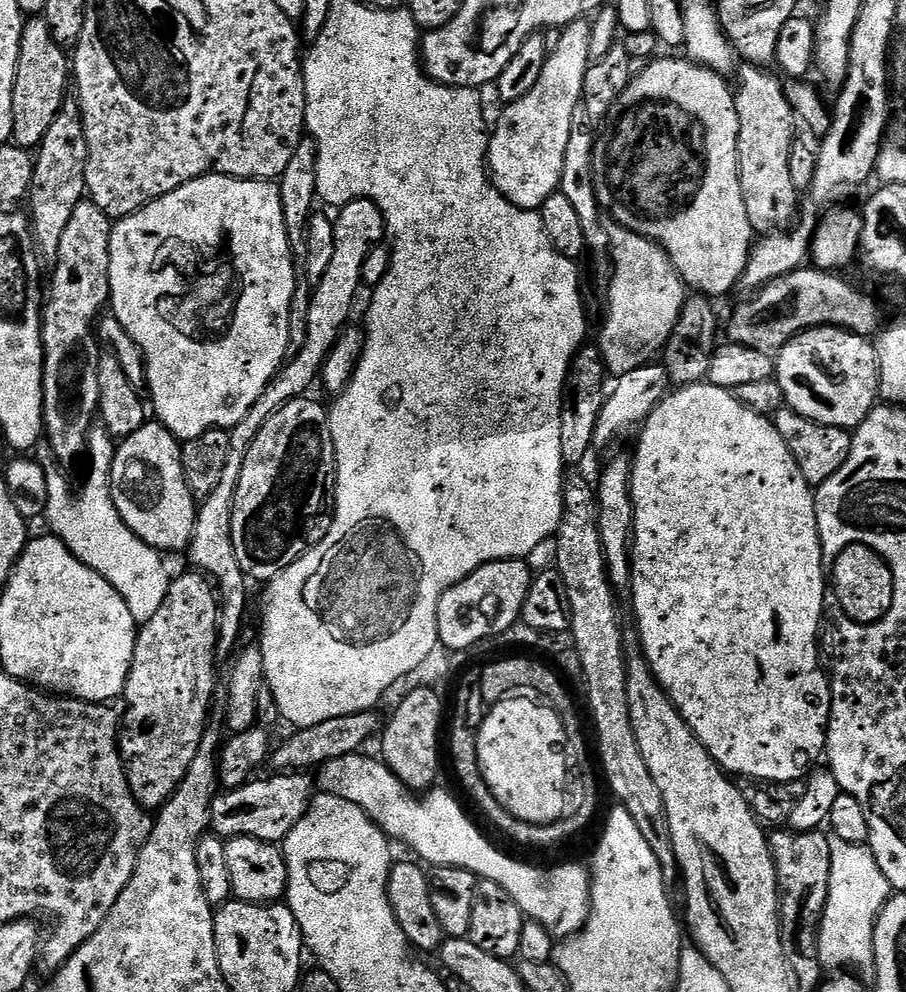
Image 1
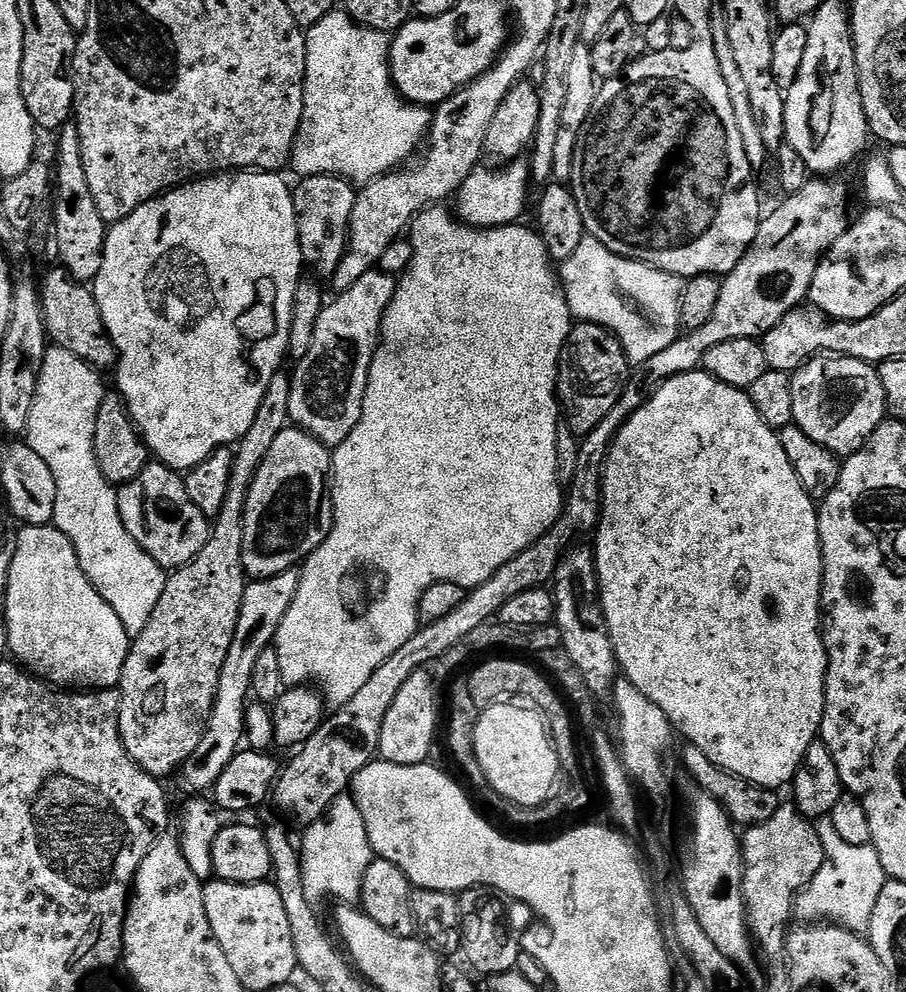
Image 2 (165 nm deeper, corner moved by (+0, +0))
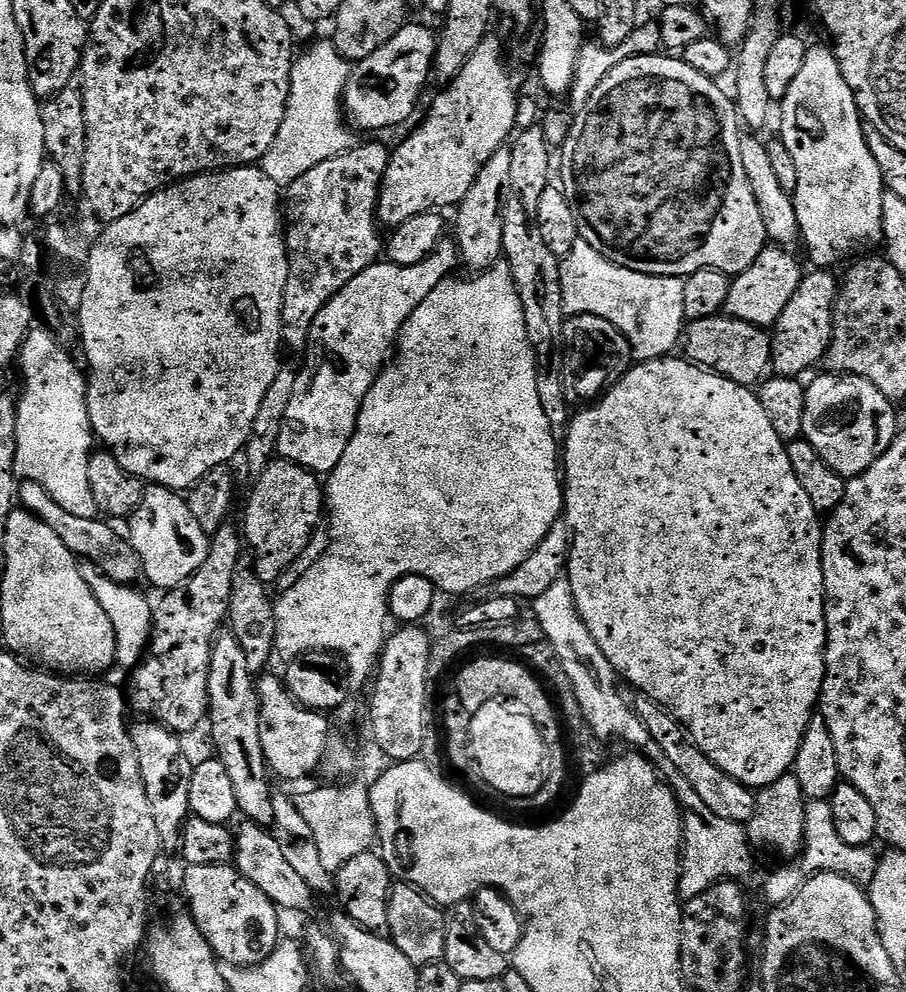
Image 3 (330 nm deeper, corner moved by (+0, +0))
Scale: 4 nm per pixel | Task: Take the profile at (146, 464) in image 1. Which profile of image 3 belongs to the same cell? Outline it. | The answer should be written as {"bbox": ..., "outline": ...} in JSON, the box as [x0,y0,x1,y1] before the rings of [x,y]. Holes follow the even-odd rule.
{"bbox":[126,484,210,590],"outline":[[[160,484],[145,487],[142,502],[127,521],[126,535],[140,559],[143,575],[159,590],[171,590],[185,584],[206,562],[210,536],[198,526],[198,518],[190,514],[187,499],[179,491]]]}

